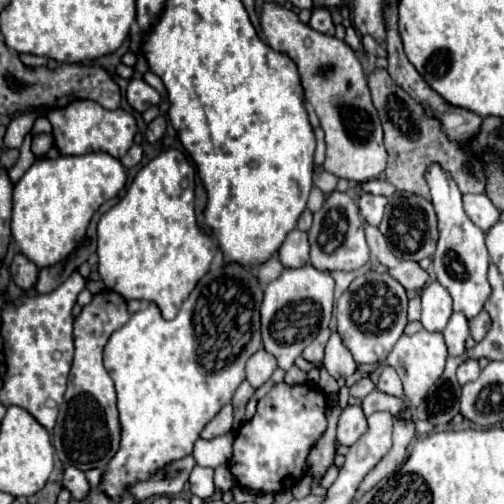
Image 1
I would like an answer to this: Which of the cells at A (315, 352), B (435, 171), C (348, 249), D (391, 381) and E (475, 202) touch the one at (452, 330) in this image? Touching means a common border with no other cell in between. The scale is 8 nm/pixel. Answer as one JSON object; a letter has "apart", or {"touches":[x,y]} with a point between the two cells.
{"A":"apart","B":{"touches":[462,314]},"C":"apart","D":"apart","E":"apart"}

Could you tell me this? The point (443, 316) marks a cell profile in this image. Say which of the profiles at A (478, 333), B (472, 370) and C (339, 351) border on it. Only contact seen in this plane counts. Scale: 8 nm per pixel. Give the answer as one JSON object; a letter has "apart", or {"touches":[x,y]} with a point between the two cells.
{"A":"apart","B":"apart","C":"apart"}

